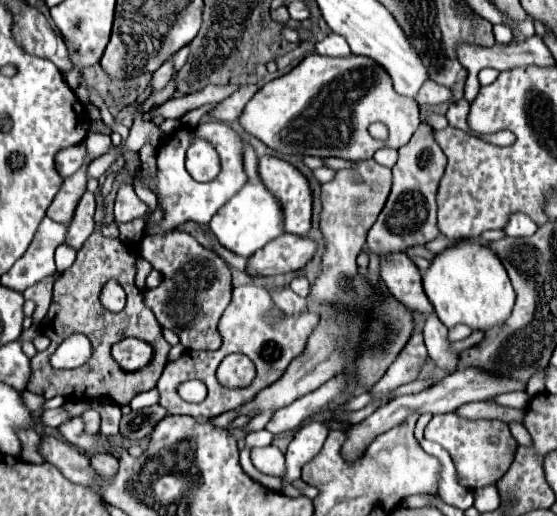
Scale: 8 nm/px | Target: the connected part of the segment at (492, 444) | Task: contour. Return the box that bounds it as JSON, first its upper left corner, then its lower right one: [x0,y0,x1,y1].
[424,412,516,490]

